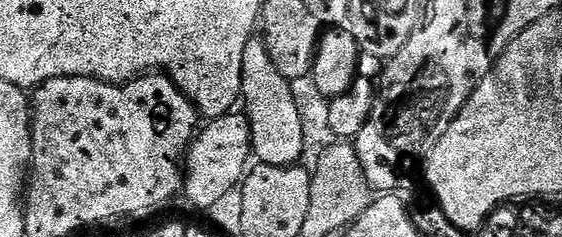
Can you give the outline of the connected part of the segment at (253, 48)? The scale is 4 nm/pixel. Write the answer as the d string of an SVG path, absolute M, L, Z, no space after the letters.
M254 38L247 42L243 76L243 112L249 117L249 129L253 134L253 156L267 166L287 168L296 165L305 152L305 120L293 93L294 85L275 68L264 39Z

